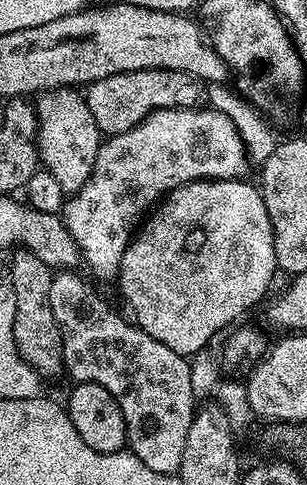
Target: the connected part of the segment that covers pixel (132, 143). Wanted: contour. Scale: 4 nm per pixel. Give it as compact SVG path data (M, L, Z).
M207 105L161 109L147 115L133 129L104 138L100 142L97 161L89 181L85 181L85 185L81 185L81 189L64 202L61 218L77 245L85 267L87 263L88 269L99 279L115 281L119 277L125 249L131 244L141 220L168 191L175 191L199 179L243 179L247 165L249 158L246 145L238 135L233 121L225 113Z

